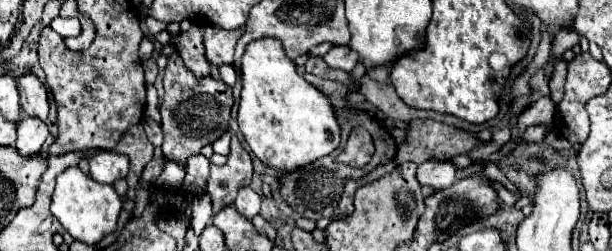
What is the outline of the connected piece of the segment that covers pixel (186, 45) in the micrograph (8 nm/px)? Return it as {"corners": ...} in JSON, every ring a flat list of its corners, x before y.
{"corners":[[192,25,186,33,180,33,178,37,172,37,170,43,178,47,180,57,184,59,184,65,192,69,198,77,210,73,210,63,204,57,204,45,202,45,204,27]]}

